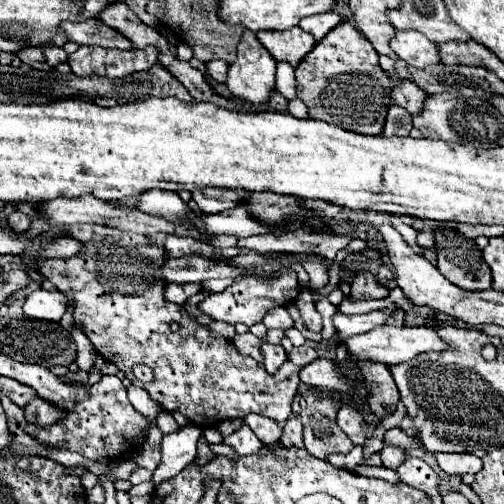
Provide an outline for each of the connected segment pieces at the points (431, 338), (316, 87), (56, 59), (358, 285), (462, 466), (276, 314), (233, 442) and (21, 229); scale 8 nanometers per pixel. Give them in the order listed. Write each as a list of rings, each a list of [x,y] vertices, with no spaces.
[[[381,325],[381,327],[375,327],[369,333],[349,337],[341,345],[345,345],[349,355],[355,357],[355,359],[369,359],[369,361],[377,361],[377,363],[385,363],[385,365],[407,363],[407,361],[411,361],[413,357],[417,357],[421,353],[447,351],[447,343],[429,327],[391,327],[391,325]]]
[[[347,21],[337,25],[295,67],[297,97],[309,107],[311,119],[321,119],[361,135],[381,135],[391,101],[391,78],[379,65],[371,43]]]
[[[47,45],[47,47],[43,47],[43,53],[45,53],[45,59],[47,59],[47,63],[51,67],[55,67],[57,63],[65,63],[67,61],[67,53],[63,49],[59,49],[59,47]]]
[[[359,271],[351,277],[349,297],[353,301],[359,301],[359,299],[385,299],[387,295],[389,295],[389,289],[385,285],[379,285],[379,281],[373,273]]]
[[[437,453],[439,467],[449,475],[465,475],[465,473],[479,473],[481,459],[473,453]]]
[[[275,307],[275,309],[267,311],[267,315],[263,317],[263,325],[269,327],[269,329],[287,331],[289,327],[293,327],[293,319],[291,319],[291,315],[287,313],[285,307]]]
[[[247,425],[241,427],[239,431],[235,431],[233,435],[225,437],[225,443],[229,443],[239,457],[259,453],[259,449],[263,447],[263,443],[255,437],[255,433],[251,433],[251,429],[247,429]]]
[[[13,211],[7,215],[7,227],[15,229],[15,233],[25,233],[29,229],[29,225],[31,225],[31,217],[27,217],[21,211]]]

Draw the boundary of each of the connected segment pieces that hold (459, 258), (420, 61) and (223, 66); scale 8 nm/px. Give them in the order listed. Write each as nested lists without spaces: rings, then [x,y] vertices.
[[[451,227],[437,235],[437,269],[465,291],[491,289],[491,269],[483,261],[481,249]]]
[[[397,31],[397,35],[391,39],[391,49],[399,55],[399,59],[417,69],[441,63],[437,45],[419,31]]]
[[[211,61],[211,63],[207,63],[207,71],[209,71],[211,79],[215,79],[217,83],[225,83],[227,69],[229,69],[229,65],[225,61]]]

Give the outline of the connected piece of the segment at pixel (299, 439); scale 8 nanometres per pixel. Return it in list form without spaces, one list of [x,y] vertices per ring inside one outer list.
[[[293,415],[283,427],[283,435],[279,439],[283,447],[303,447],[303,425],[297,415]]]

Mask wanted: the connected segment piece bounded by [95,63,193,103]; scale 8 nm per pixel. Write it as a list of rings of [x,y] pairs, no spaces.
[[[159,63],[147,71],[139,71],[121,79],[97,79],[95,95],[113,97],[117,103],[131,103],[147,97],[177,97],[185,103],[193,101],[189,91]]]

